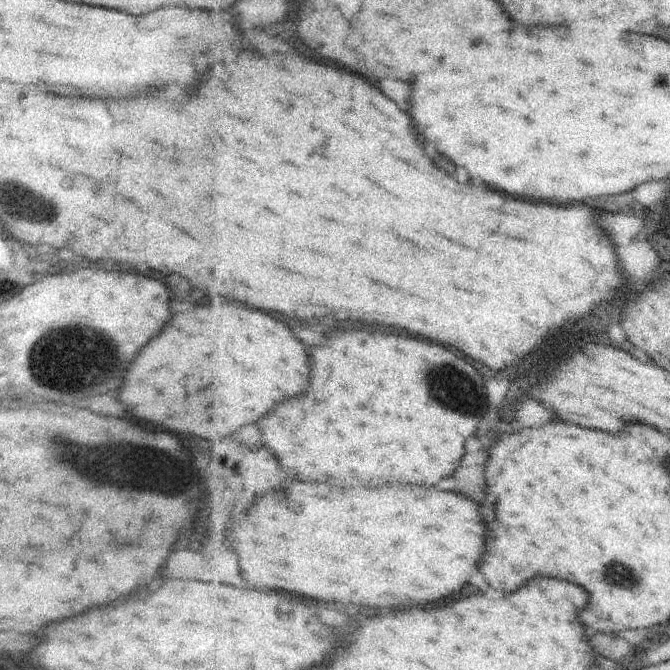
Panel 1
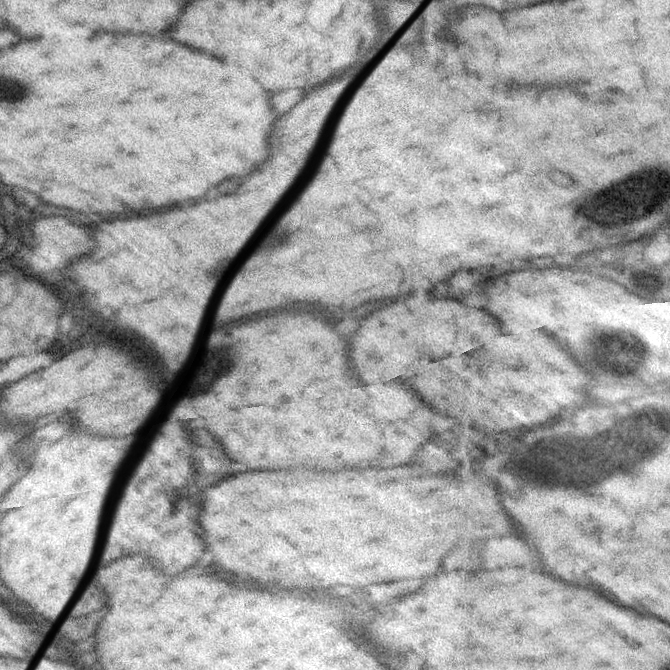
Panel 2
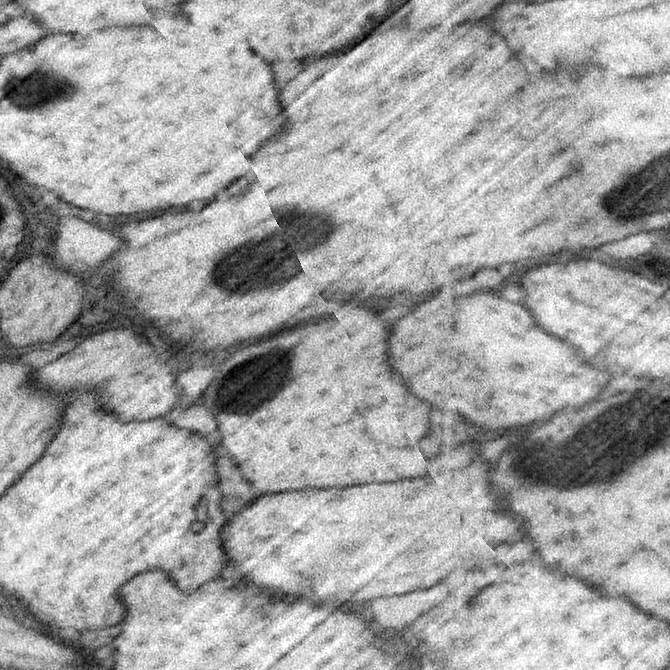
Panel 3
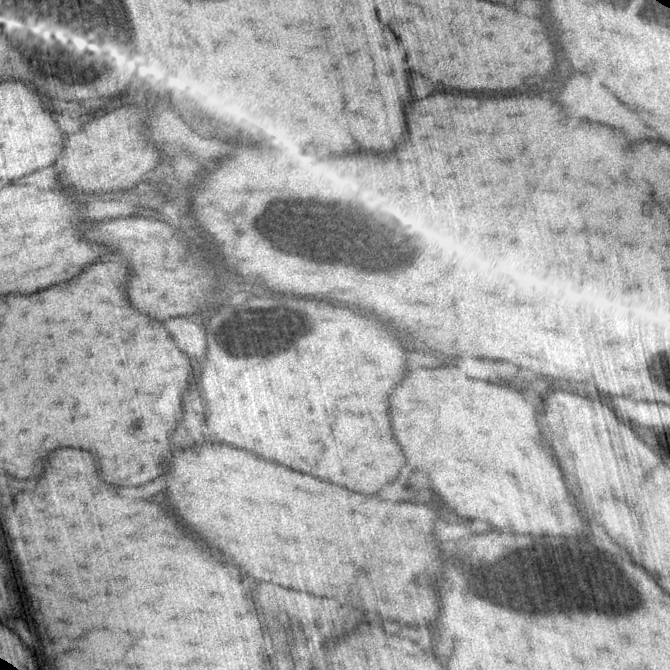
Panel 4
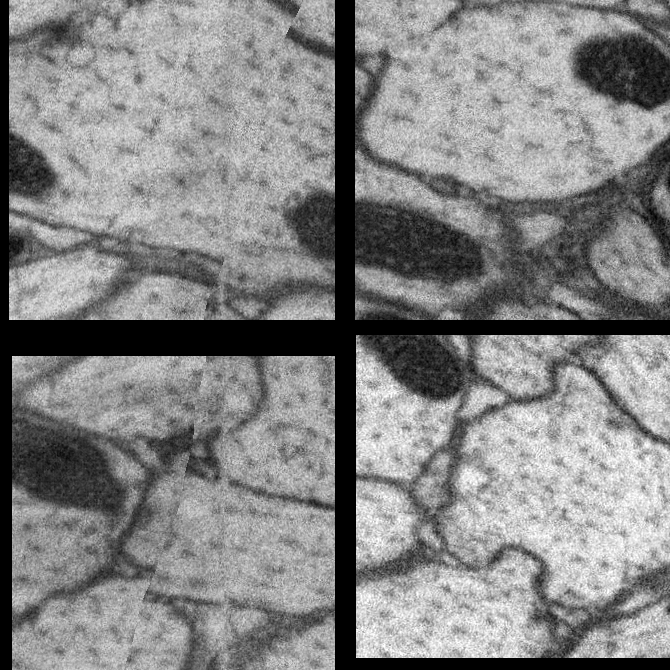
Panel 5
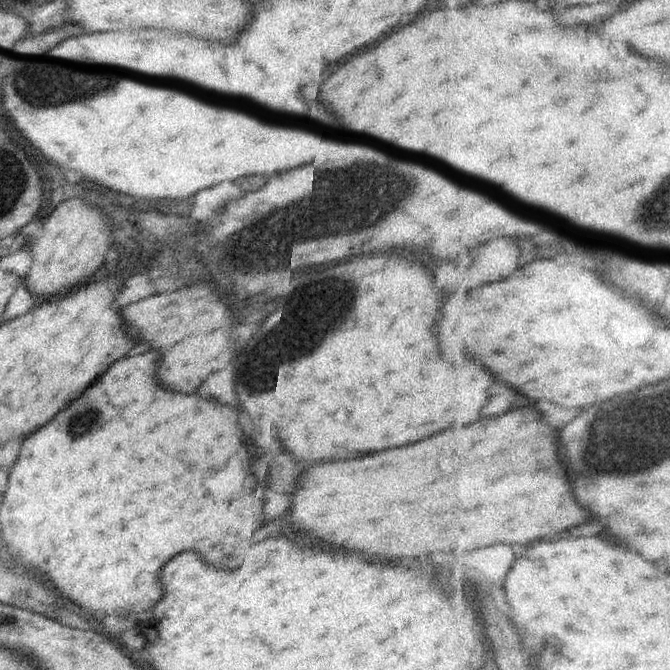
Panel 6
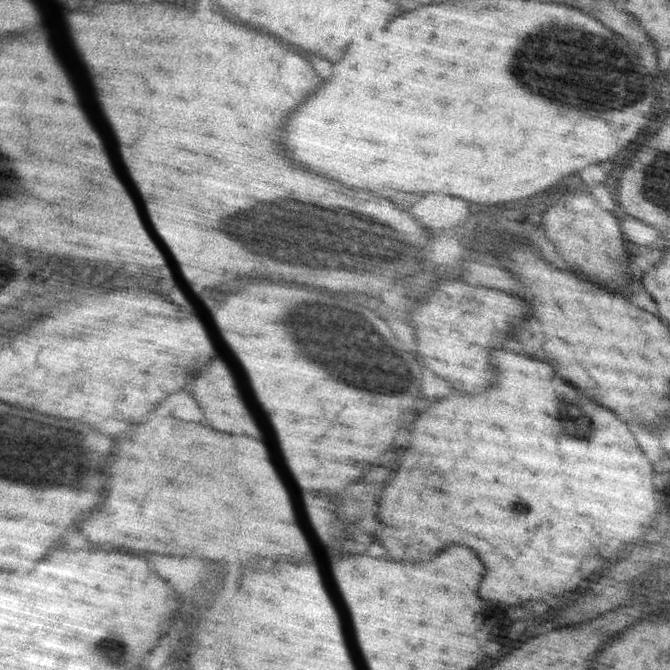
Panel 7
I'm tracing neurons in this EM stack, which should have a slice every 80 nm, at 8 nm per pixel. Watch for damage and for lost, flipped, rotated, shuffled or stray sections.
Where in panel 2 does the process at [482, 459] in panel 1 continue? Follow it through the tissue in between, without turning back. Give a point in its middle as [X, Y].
[210, 465]

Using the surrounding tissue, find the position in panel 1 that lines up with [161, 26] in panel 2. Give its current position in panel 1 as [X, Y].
[505, 14]

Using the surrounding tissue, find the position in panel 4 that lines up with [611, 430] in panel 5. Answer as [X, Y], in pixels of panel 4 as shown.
[69, 302]

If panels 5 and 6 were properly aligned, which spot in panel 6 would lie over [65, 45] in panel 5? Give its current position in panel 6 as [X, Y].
[610, 83]

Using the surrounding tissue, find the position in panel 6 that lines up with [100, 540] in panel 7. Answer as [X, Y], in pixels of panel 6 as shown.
[588, 523]

